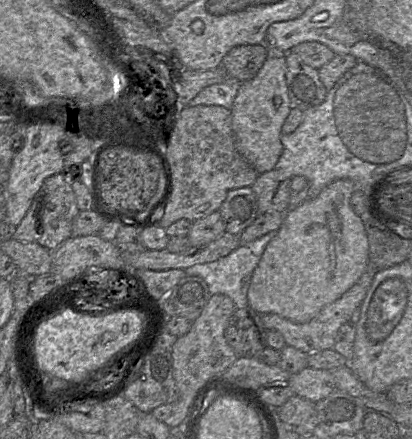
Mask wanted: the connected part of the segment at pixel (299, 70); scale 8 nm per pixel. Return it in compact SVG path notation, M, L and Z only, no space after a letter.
M290 52L285 54L286 84L291 108L304 111L320 105L326 97L327 89L320 81L318 71L303 63Z

